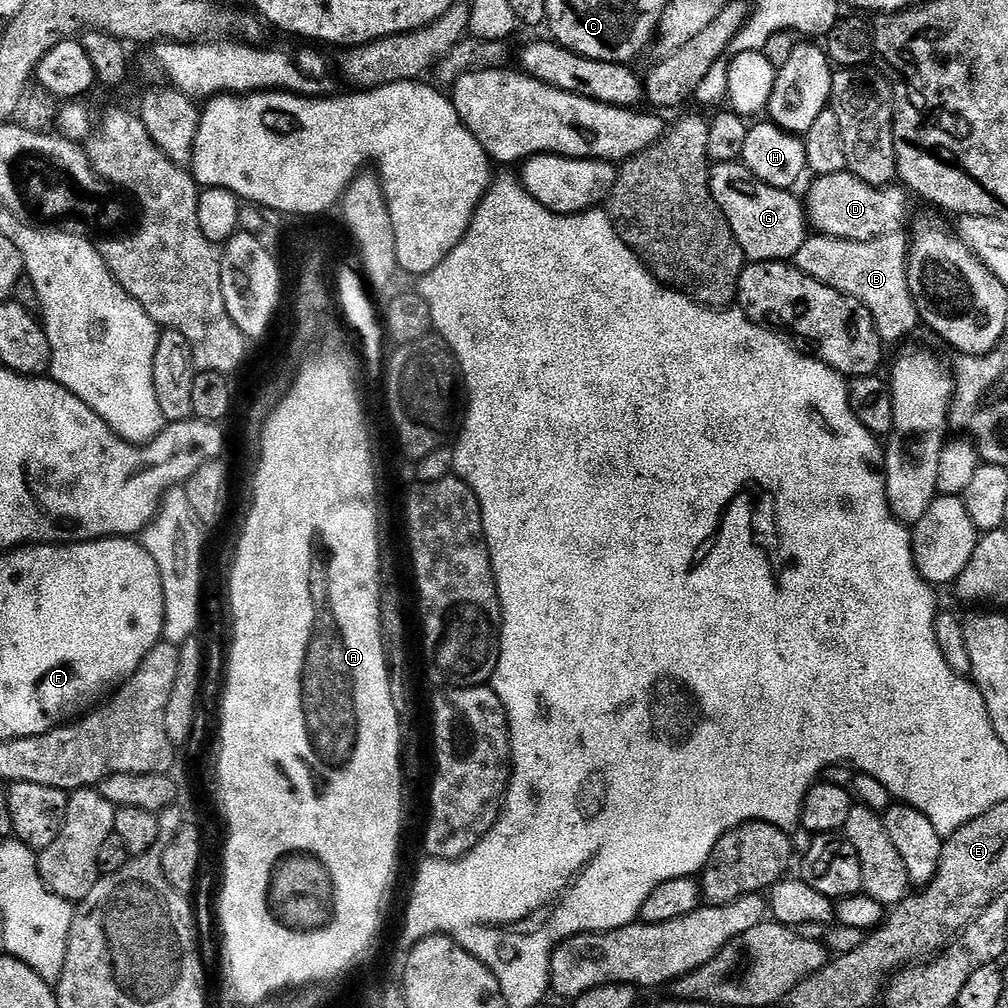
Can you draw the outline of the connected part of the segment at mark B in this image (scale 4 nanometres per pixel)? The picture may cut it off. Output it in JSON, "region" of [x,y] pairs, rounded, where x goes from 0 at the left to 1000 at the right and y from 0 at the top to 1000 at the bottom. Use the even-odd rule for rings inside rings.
{"region":[[[891,231],[865,238],[865,244],[857,241],[849,244],[846,238],[808,232],[796,240],[796,248],[792,248],[788,261],[792,268],[804,272],[804,276],[858,302],[869,317],[874,338],[893,337],[914,320],[909,298],[901,286],[901,268],[895,267]]]}

